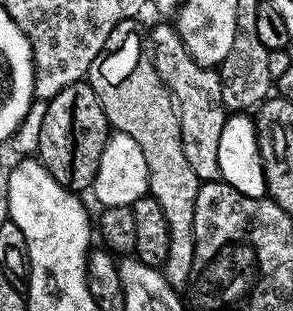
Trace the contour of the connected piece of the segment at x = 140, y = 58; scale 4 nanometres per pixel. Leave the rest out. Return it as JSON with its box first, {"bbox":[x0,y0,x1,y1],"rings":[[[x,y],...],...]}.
{"bbox":[85,18,199,291],"rings":[[[126,18],[105,40],[103,50],[87,69],[85,81],[97,92],[101,108],[108,123],[118,133],[133,136],[141,148],[141,156],[147,165],[147,189],[150,197],[161,204],[165,220],[169,220],[169,256],[162,272],[167,283],[182,291],[190,280],[193,268],[194,232],[193,214],[196,207],[199,177],[189,168],[185,152],[181,149],[181,124],[175,110],[175,102],[165,88],[161,76],[153,68],[148,47],[139,37],[145,30],[138,26],[135,18]]]}

